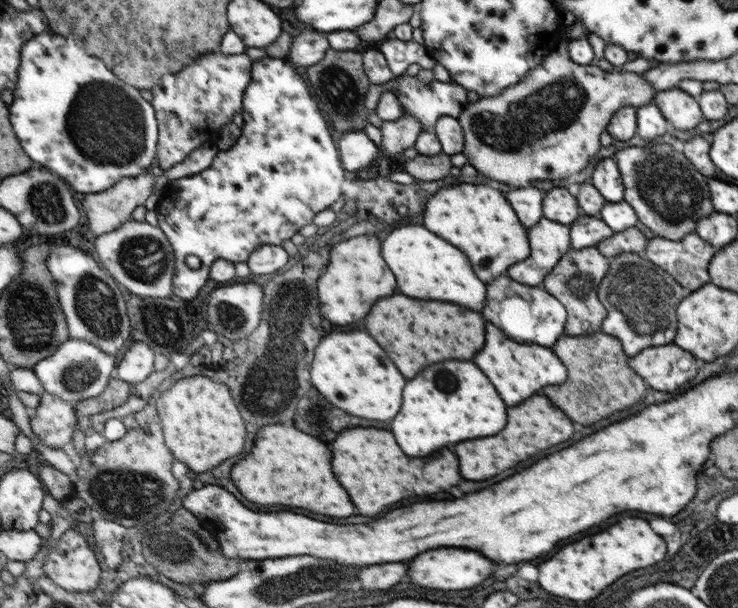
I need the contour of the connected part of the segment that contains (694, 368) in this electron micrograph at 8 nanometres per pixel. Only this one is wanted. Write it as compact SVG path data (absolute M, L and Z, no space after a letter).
M668 344L662 348L646 348L646 352L640 352L638 356L630 358L628 364L652 388L670 392L692 380L704 362L696 360L690 352L678 348L676 344Z

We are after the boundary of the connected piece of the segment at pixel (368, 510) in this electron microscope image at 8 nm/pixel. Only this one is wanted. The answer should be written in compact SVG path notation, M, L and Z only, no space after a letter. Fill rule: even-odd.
M350 428L348 432L340 432L332 444L332 454L332 470L336 478L348 490L358 512L370 516L380 514L384 508L404 498L444 492L450 486L456 486L462 478L458 470L458 458L454 452L450 452L450 448L438 448L434 456L418 456L412 460L398 448L392 432L378 428ZM372 448L374 462L370 468Z

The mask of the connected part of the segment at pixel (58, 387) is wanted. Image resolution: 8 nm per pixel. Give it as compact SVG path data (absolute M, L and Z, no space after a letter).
M68 340L62 343L52 356L47 356L36 363L32 370L38 375L46 393L53 394L73 405L81 400L98 396L109 383L112 370L116 368L114 355L100 350L95 344L86 340Z

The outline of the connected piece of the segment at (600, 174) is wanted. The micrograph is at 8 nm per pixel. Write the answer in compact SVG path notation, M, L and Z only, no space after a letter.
M613 157L602 159L592 172L592 184L607 202L622 201L624 185L617 162Z

